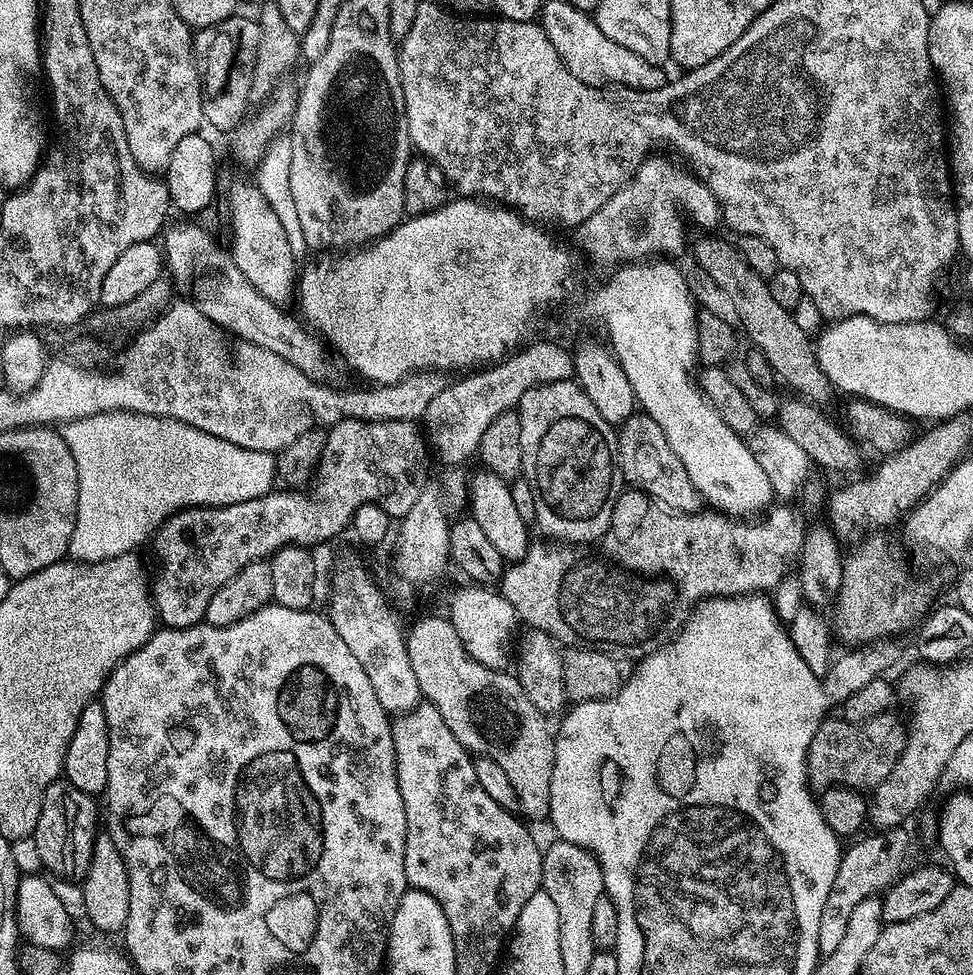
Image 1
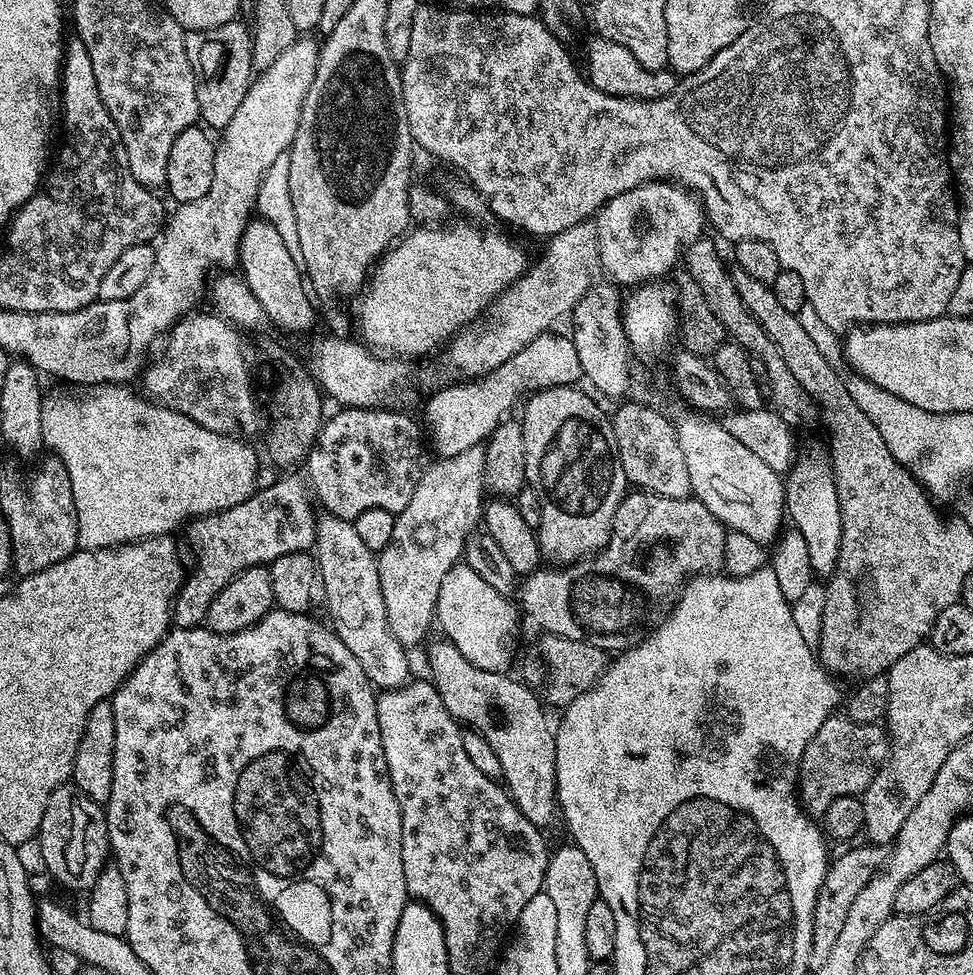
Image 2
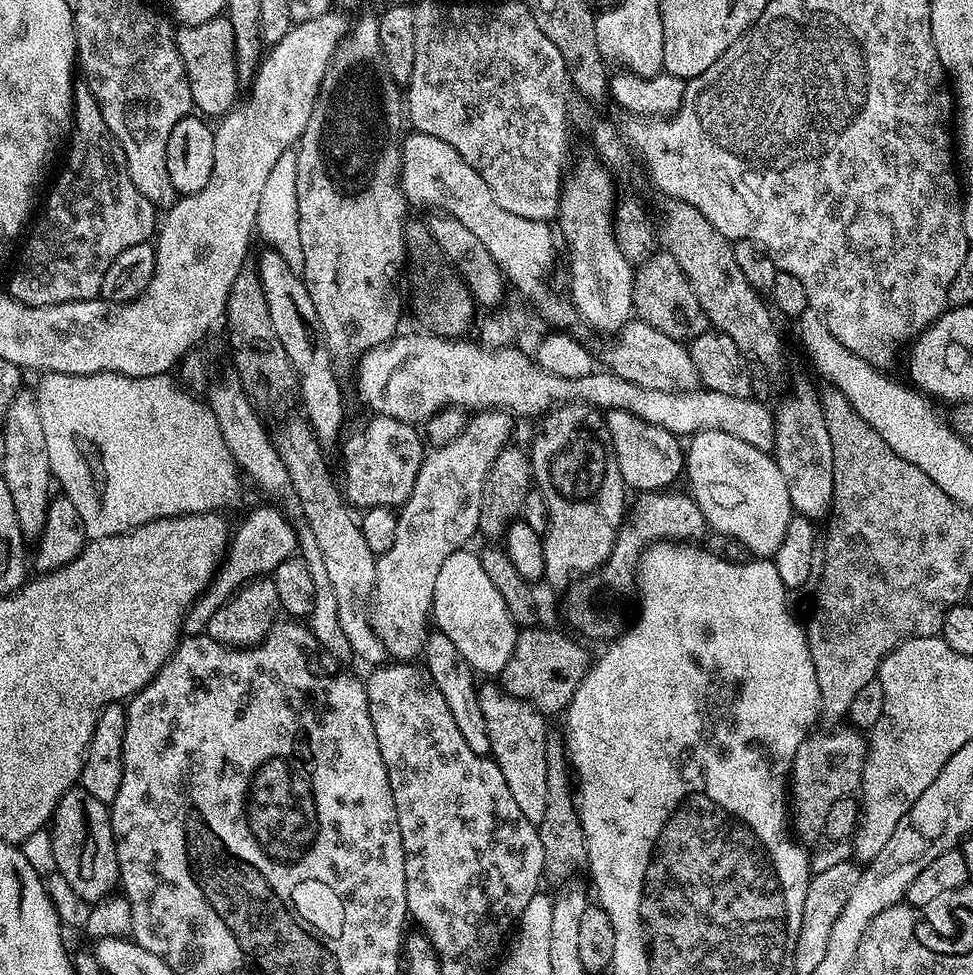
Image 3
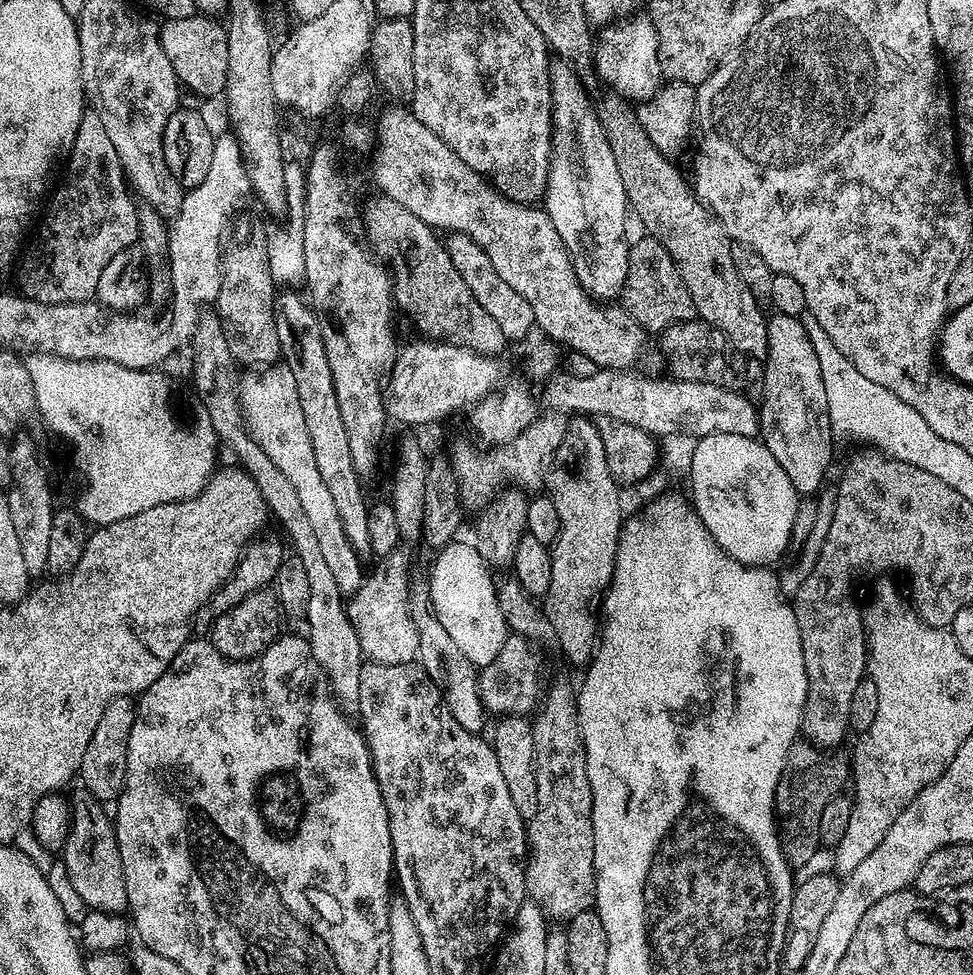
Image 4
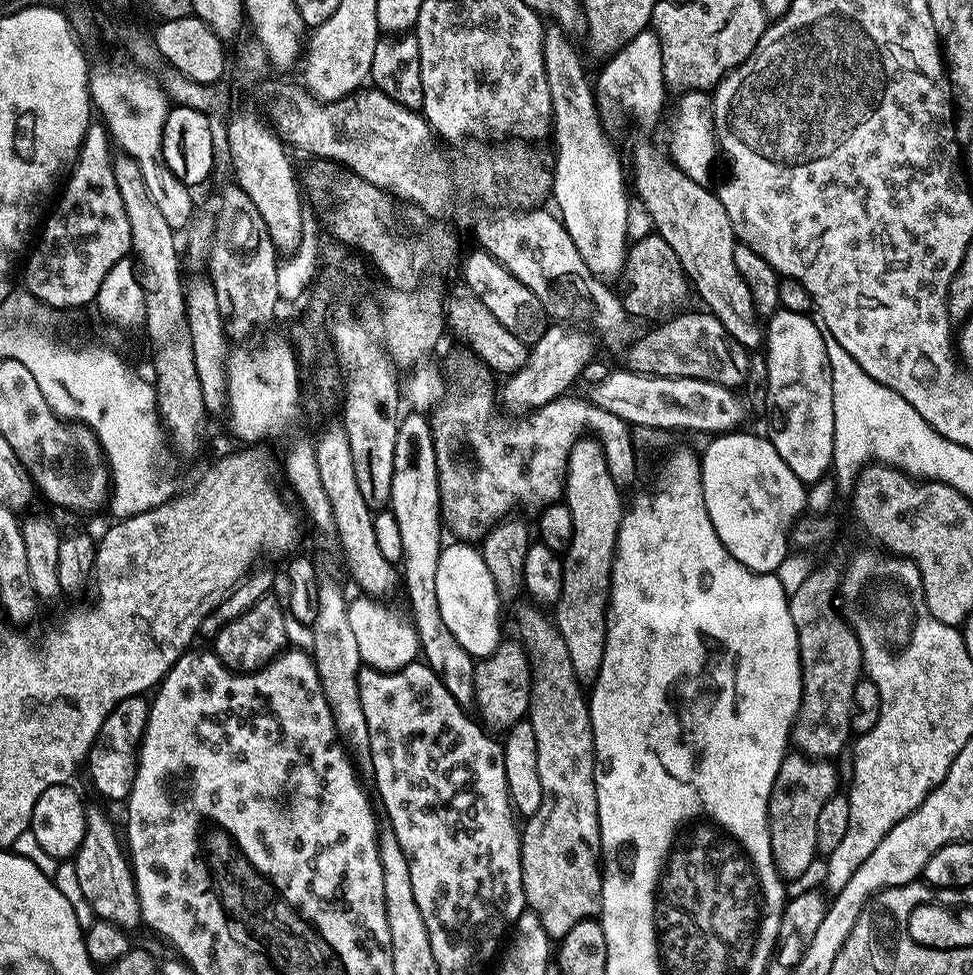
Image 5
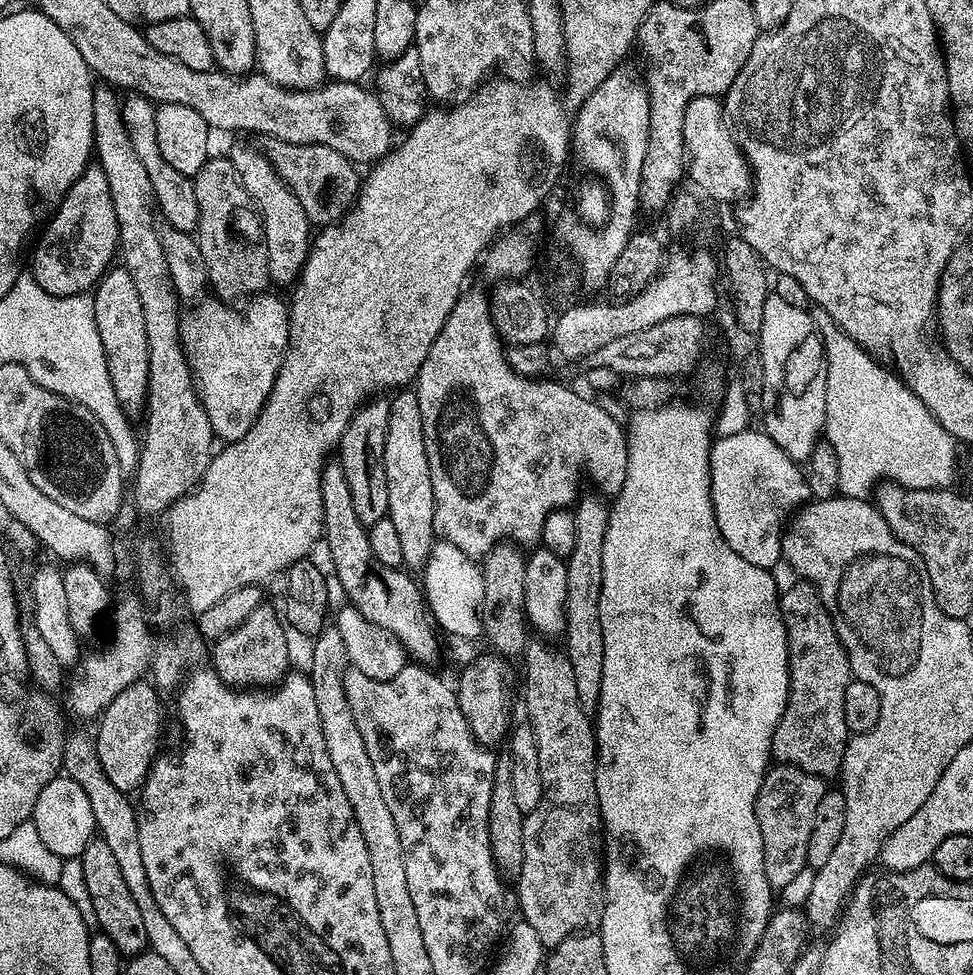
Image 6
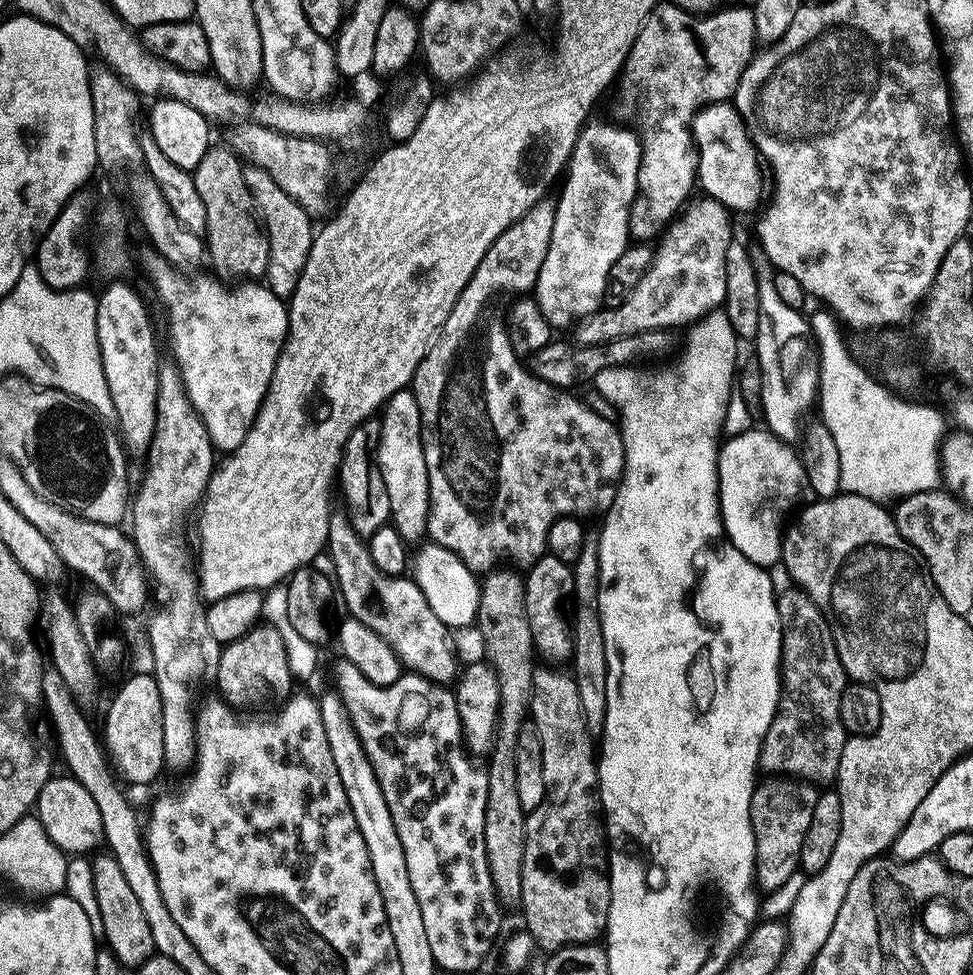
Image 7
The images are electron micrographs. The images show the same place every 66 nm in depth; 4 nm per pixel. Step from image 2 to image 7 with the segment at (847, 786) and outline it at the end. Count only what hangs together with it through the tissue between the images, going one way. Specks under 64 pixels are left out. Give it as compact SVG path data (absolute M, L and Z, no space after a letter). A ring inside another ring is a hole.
M799 778L764 779L757 783L750 798L750 822L756 847L754 884L761 893L778 891L795 872L798 872L802 842L806 838L806 830L810 830L810 818L814 814L818 795L817 785Z

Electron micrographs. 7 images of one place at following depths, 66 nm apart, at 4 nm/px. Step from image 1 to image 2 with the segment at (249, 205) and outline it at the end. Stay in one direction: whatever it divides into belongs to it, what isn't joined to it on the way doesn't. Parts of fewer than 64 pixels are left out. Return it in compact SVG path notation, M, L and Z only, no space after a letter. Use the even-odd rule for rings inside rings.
M262 218L249 219L242 234L238 268L273 325L276 323L284 332L308 332L315 326L316 308L312 305L313 297L306 287L301 265L294 262L290 250L286 250L286 242L282 242L270 222Z

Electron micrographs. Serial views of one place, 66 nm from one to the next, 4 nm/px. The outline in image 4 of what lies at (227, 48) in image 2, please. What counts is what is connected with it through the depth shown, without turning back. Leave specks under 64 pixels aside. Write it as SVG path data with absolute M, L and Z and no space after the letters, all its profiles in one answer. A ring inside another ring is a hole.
M195 14L186 18L165 19L160 24L160 45L166 50L166 58L170 58L170 66L174 66L176 77L185 89L190 88L200 96L218 97L227 86L227 30L223 23L216 21L208 14Z

